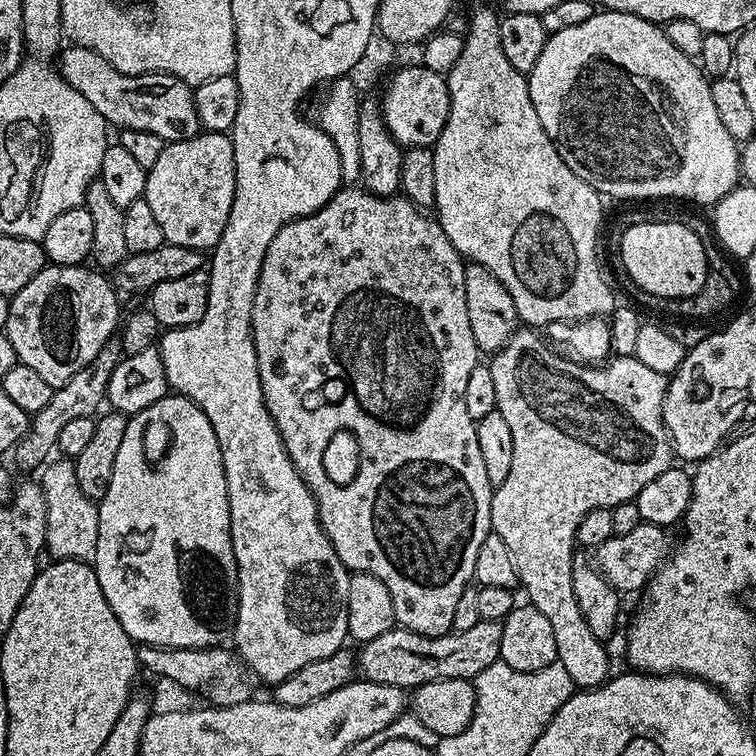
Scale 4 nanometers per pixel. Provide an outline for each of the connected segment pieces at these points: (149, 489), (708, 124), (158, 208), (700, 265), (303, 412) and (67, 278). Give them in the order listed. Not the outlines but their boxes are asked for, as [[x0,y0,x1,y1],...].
[[94,394,238,648],[526,11,741,206],[142,131,236,250],[620,220,710,300],[252,186,494,636],[6,266,122,390]]

